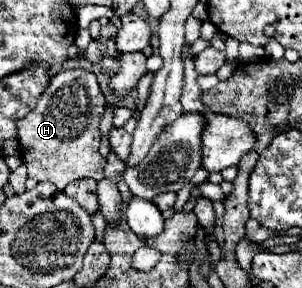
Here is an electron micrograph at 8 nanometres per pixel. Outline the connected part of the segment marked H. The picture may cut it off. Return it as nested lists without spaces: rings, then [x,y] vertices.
[[[82,68],[58,72],[40,96],[36,108],[16,124],[20,156],[28,166],[28,176],[38,182],[50,182],[56,188],[66,188],[80,178],[102,180],[106,158],[98,152],[98,124],[104,106],[106,98],[98,86],[96,74]]]

